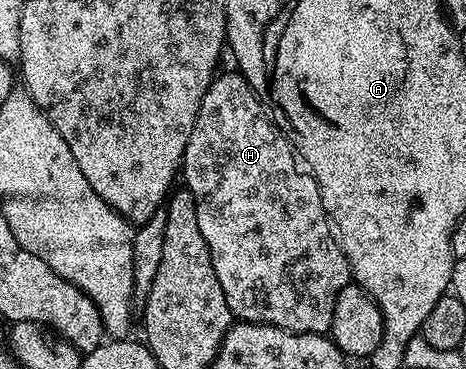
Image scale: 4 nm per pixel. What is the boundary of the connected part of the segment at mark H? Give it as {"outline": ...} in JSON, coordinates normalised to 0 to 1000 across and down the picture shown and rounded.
{"outline":[[[509,192],[481,195],[461,203],[429,276],[429,309],[421,320],[412,374],[403,374],[403,396],[395,407],[386,458],[388,485],[399,485],[397,518],[408,520],[421,547],[421,602],[429,602],[429,634],[438,634],[438,656],[446,656],[455,732],[464,732],[464,753],[472,753],[472,786],[481,786],[481,808],[489,818],[496,848],[513,870],[532,878],[582,878],[620,900],[706,902],[712,856],[721,840],[721,808],[730,786],[738,786],[738,775],[753,767],[755,740],[742,683],[721,648],[712,599],[700,580],[700,561],[691,545],[691,509],[676,493],[672,474],[644,442],[631,401],[614,374],[614,360],[590,339],[562,263]]]}

